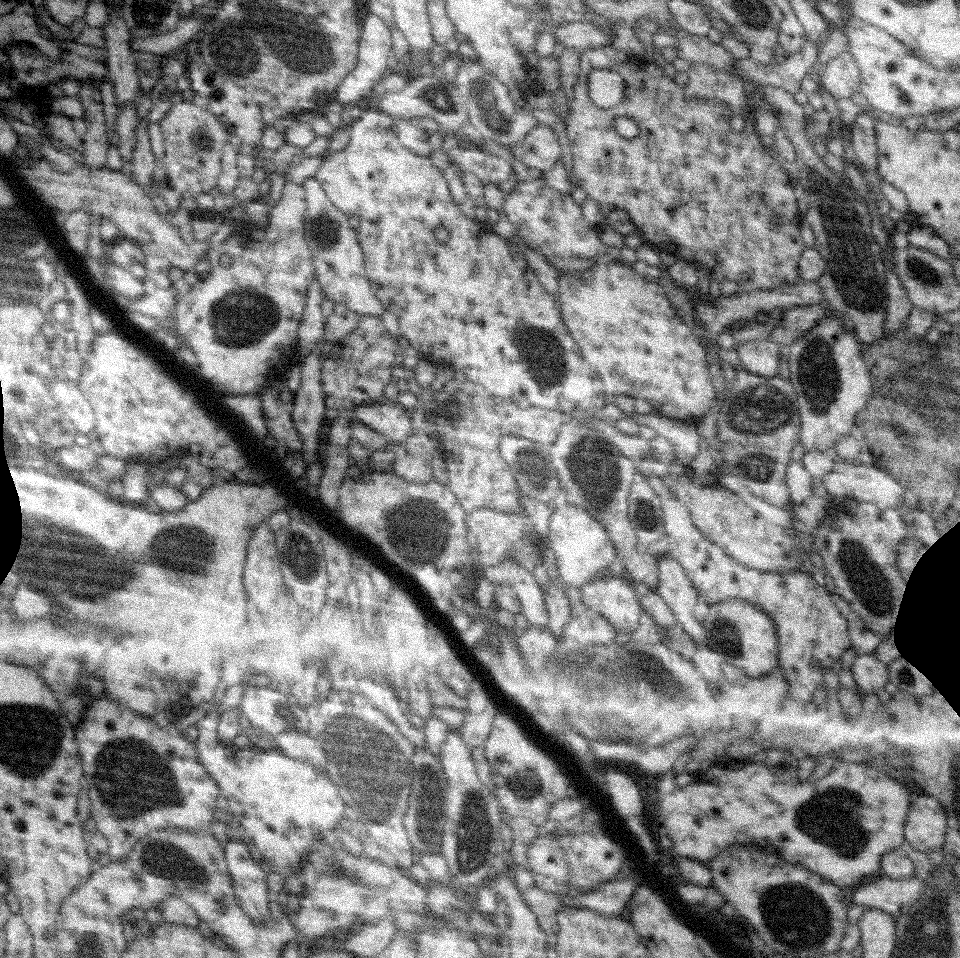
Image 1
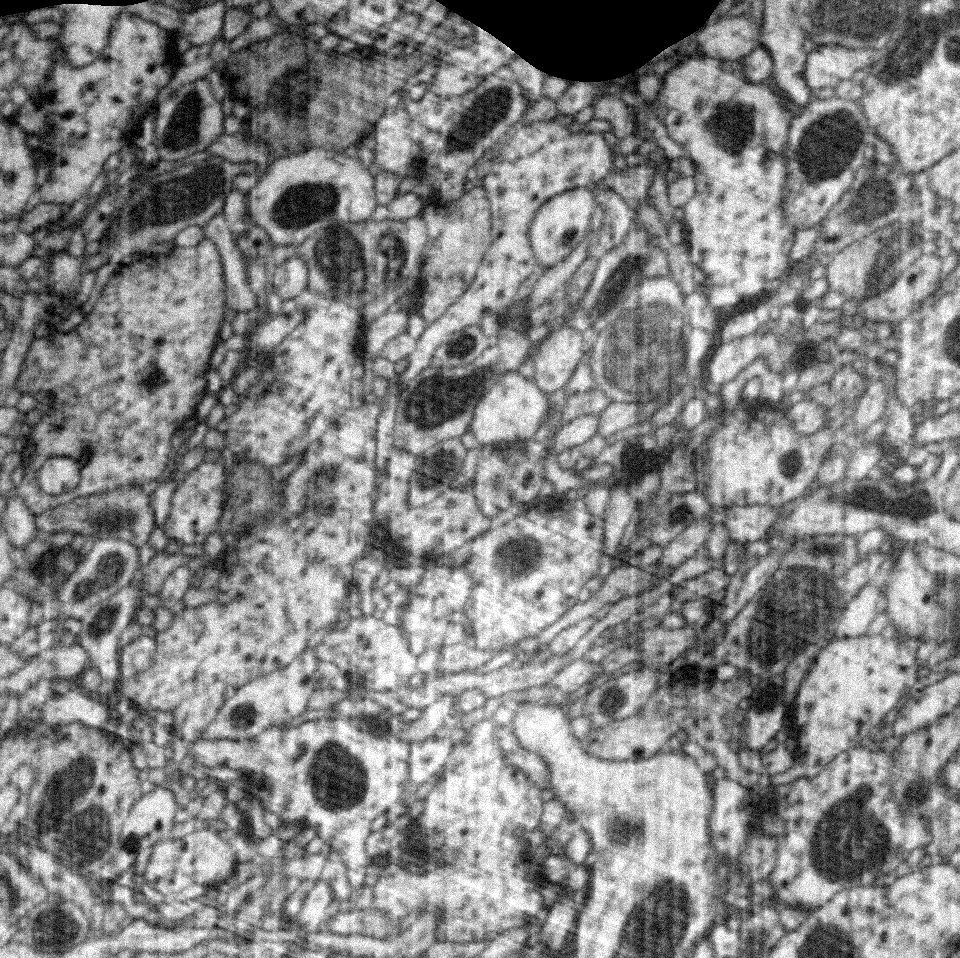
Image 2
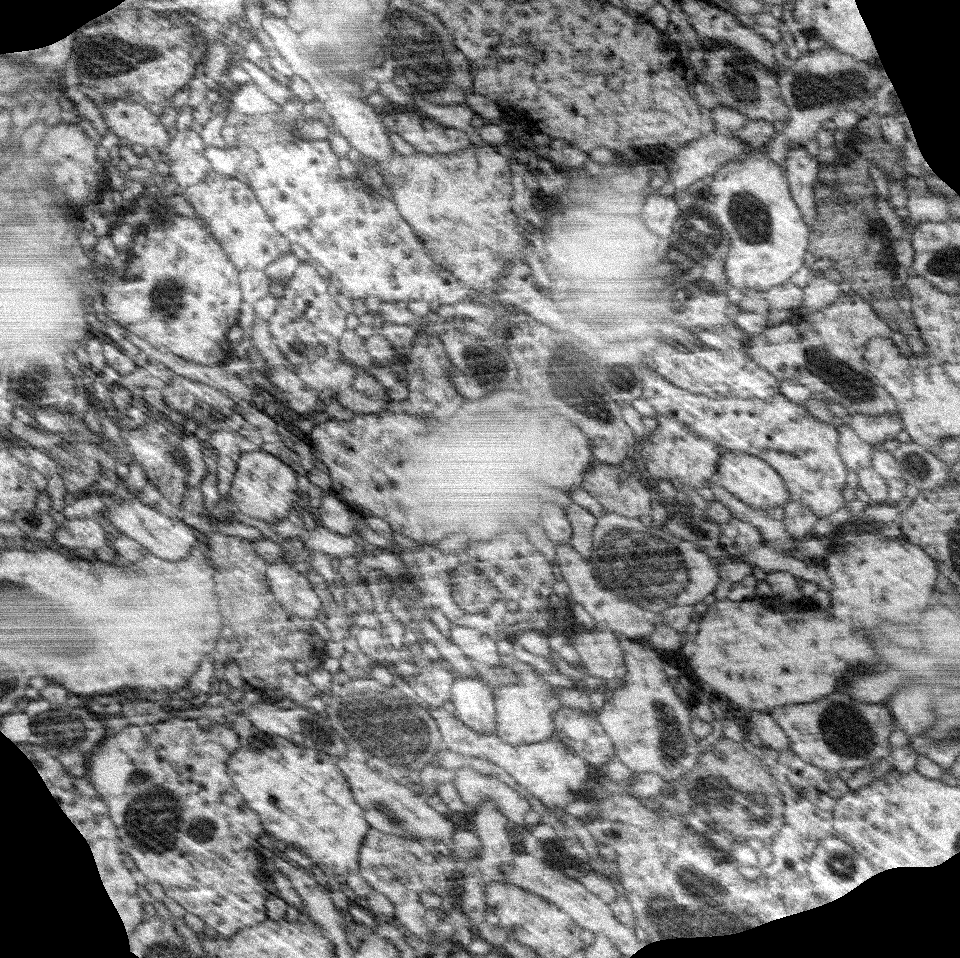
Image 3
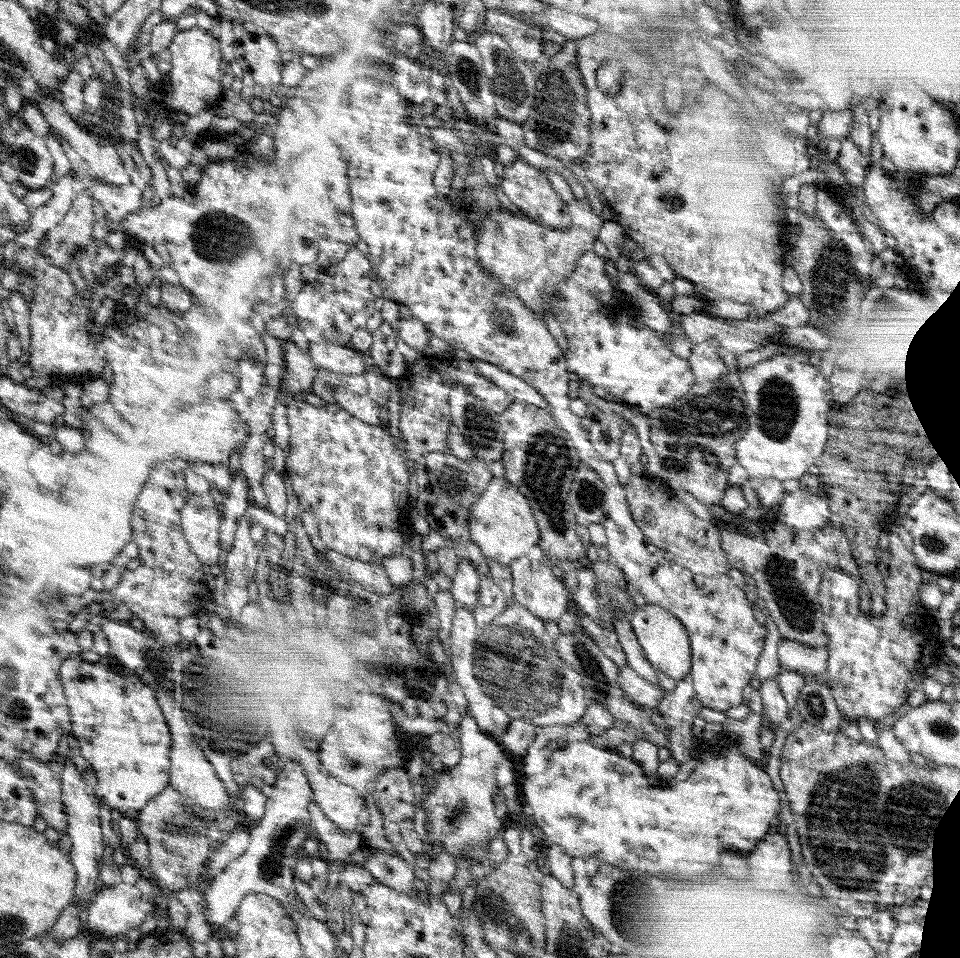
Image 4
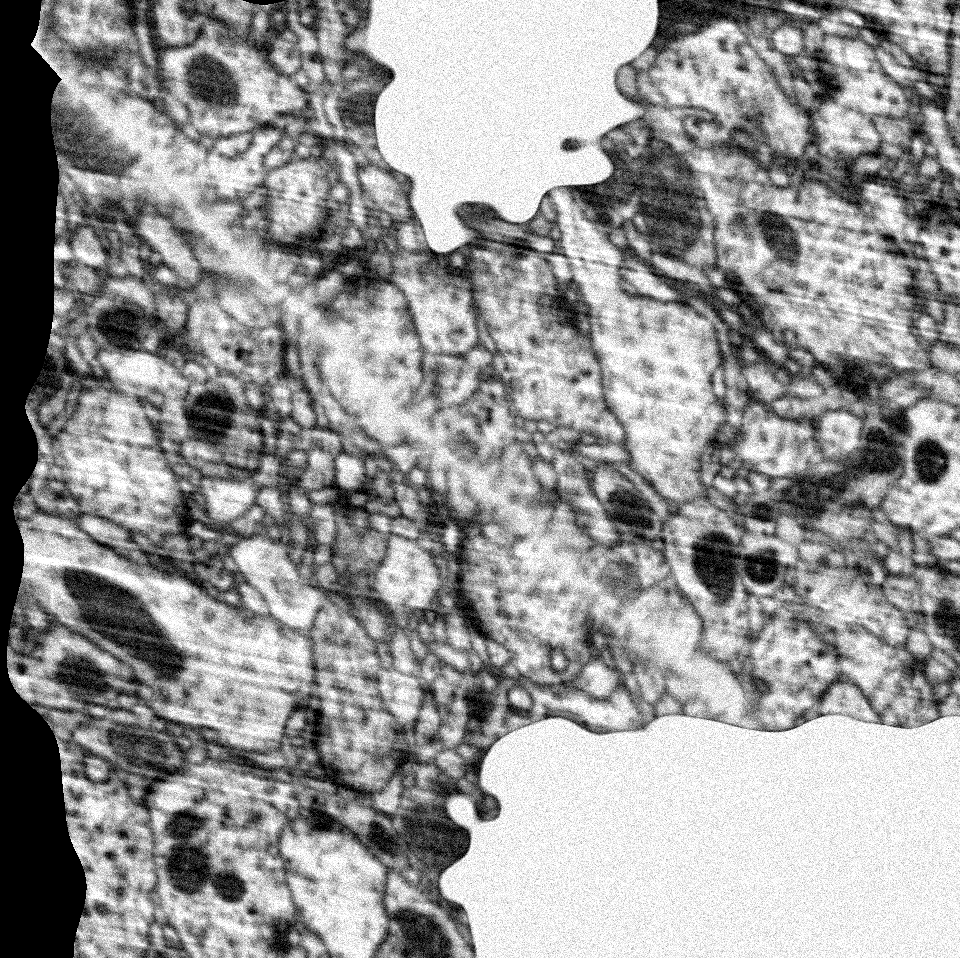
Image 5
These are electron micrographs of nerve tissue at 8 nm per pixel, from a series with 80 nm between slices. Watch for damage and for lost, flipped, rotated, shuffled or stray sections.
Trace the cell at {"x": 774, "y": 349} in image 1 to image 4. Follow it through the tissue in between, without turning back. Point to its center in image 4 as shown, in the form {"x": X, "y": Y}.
{"x": 704, "y": 360}

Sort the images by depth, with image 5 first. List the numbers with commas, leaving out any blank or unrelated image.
5, 3, 4, 2, 1

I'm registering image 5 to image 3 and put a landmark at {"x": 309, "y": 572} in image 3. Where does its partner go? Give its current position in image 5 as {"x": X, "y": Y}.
{"x": 417, "y": 674}

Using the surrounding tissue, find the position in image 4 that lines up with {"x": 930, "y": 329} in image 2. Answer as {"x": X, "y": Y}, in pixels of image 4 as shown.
{"x": 432, "y": 939}

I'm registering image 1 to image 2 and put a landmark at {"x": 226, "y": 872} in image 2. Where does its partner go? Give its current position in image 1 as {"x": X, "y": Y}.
{"x": 170, "y": 188}

